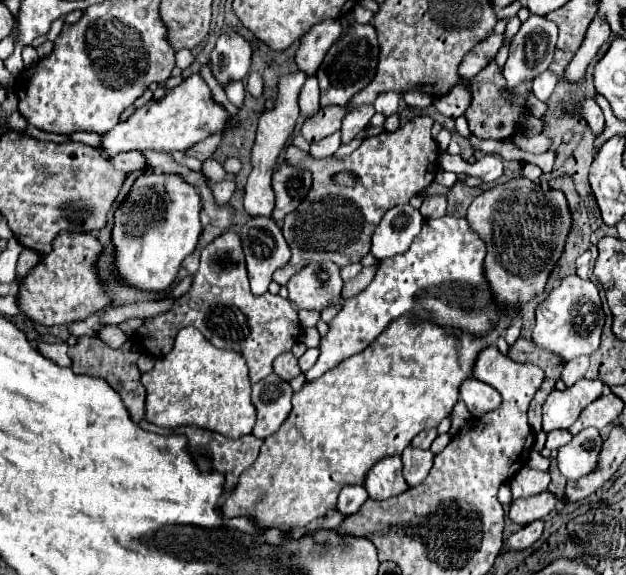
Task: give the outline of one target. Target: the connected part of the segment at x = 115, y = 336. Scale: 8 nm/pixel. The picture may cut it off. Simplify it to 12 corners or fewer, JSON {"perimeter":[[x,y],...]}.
{"perimeter":[[106,326],[98,337],[116,349],[128,340],[117,326]]}

